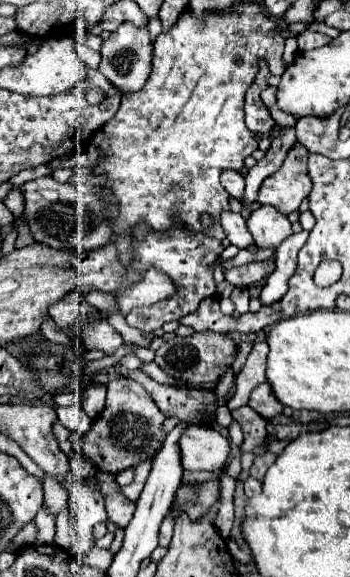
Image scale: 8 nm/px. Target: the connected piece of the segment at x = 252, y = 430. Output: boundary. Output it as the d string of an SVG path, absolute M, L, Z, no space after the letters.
M248 405L234 409L232 417L242 425L242 431L244 431L244 443L242 443L240 451L242 453L250 451L254 455L264 455L264 451L266 451L264 441L268 437L266 421L254 409L250 409Z

